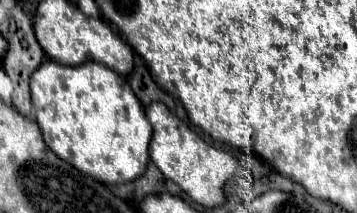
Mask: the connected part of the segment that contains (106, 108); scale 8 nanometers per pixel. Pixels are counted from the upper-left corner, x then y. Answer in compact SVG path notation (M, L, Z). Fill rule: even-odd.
M44 60L32 74L30 88L36 122L56 156L104 184L122 184L144 174L152 126L126 78L96 62L64 66Z

